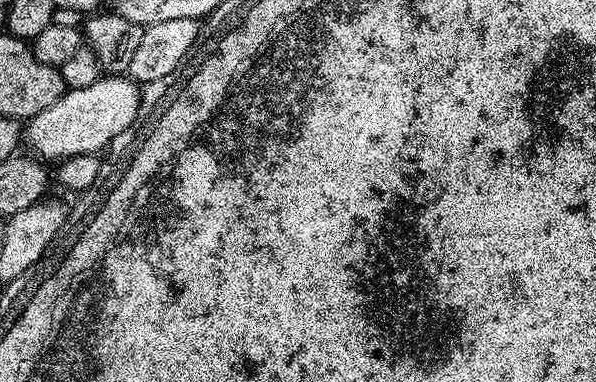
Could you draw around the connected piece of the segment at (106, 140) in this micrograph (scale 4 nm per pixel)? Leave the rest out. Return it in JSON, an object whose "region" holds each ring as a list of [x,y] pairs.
{"region":[[[100,77],[88,84],[88,88],[67,89],[58,101],[29,119],[24,130],[25,141],[28,146],[30,142],[31,148],[39,155],[34,154],[42,160],[47,160],[53,154],[58,160],[81,154],[98,154],[117,140],[120,132],[131,126],[138,114],[139,101],[139,91],[129,77]]]}

